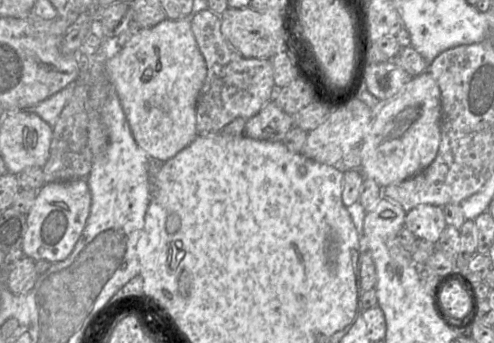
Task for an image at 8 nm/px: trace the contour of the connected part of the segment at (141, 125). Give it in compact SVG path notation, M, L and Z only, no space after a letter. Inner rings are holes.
M190 18L184 20L165 19L154 27L142 29L128 45L123 47L114 57L106 61L104 69L109 84L111 85L120 100L133 138L135 139L138 146L143 149L151 159L166 162L176 156L183 149L188 147L199 135L196 128L196 105L199 94L205 82L207 67L204 57L201 54L193 35Z

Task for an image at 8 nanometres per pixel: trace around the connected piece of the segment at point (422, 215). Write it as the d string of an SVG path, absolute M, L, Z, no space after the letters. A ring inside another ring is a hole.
M422 204L406 212L404 228L418 239L435 244L447 224L442 207Z

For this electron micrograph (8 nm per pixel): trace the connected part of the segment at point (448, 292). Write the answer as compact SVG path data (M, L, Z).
M462 281L447 283L440 293L440 302L449 316L461 319L470 317L475 306L472 294Z

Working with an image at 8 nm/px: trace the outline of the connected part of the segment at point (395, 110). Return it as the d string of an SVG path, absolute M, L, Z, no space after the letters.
M425 71L421 75L413 77L411 81L402 89L402 91L396 95L393 99L388 102L379 102L373 109L372 109L372 123L368 128L368 131L362 141L363 148L362 148L362 163L360 169L352 169L352 170L360 170L361 174L364 177L370 178L374 180L377 184L381 187L385 188L389 185L402 182L419 172L426 169L436 158L439 145L441 141L441 117L442 117L442 107L441 107L441 94L440 89L437 82L431 76L428 71Z

